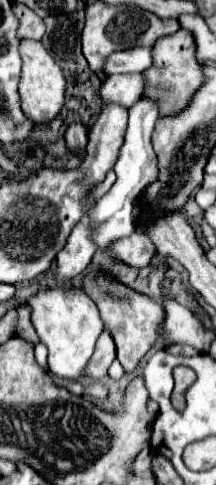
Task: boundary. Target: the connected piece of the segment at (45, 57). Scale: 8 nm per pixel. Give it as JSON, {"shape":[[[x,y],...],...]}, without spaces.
{"shape":[[[22,39],[20,41],[20,55],[22,55],[22,81],[20,81],[20,95],[22,95],[22,109],[34,123],[50,123],[66,103],[66,77],[56,59],[44,49],[40,41]]]}

